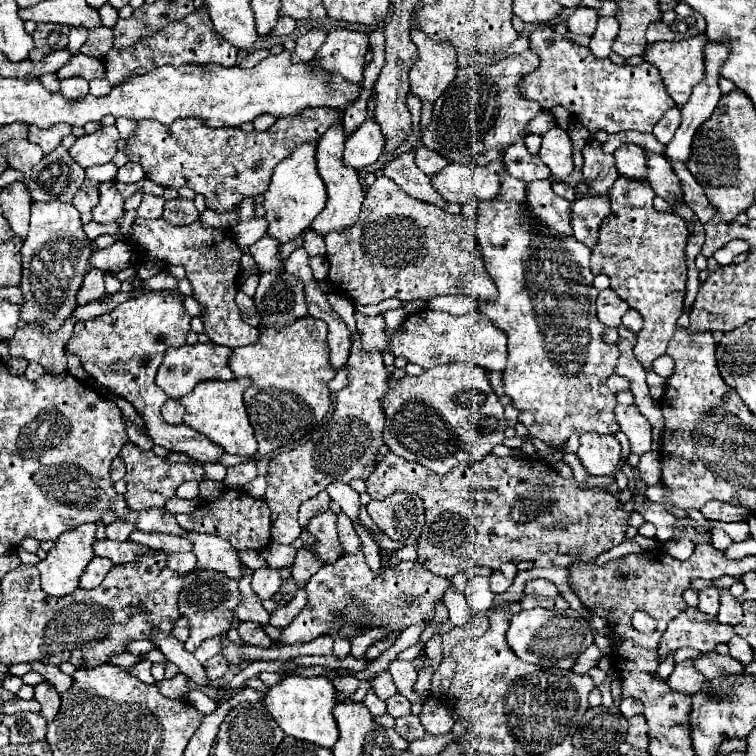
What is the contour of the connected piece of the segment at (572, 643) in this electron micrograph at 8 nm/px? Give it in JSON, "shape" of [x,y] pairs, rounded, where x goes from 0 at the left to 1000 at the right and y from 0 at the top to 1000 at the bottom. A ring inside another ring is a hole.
{"shape":[[[709,803],[701,808],[690,806],[677,813],[675,829],[669,835],[669,848],[675,858],[696,877],[714,880],[714,882],[754,885],[762,869],[786,851],[786,837],[778,821],[765,808],[751,806],[746,811],[733,811],[733,808]]]}

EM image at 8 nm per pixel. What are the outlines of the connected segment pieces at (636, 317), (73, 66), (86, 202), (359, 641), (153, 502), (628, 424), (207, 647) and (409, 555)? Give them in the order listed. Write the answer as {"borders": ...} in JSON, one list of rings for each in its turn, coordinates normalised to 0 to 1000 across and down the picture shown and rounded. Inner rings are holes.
{"borders":[[[[833,409],[833,411],[825,417],[823,430],[825,430],[828,435],[833,435],[836,440],[844,440],[844,438],[849,435],[849,430],[852,430],[852,422],[847,419],[847,414],[844,414],[841,409]]],[[[98,73],[93,83],[87,83],[77,97],[74,97],[79,104],[85,102],[111,102],[116,107],[122,104],[135,104],[140,102],[140,86],[138,81],[132,78],[124,78],[124,75],[116,75],[116,73]]],[[[111,245],[103,250],[103,255],[95,263],[95,271],[106,279],[108,284],[108,295],[119,295],[122,292],[122,274],[130,269],[130,253],[127,247]]],[[[487,835],[487,837],[481,837],[481,840],[468,843],[468,845],[466,845],[466,869],[479,872],[481,864],[484,864],[484,858],[487,858],[492,851],[497,851],[497,848],[503,845],[503,840],[508,840],[508,835]]],[[[169,583],[159,602],[156,602],[164,615],[167,615],[167,652],[164,660],[169,665],[172,673],[177,676],[190,676],[190,673],[212,673],[217,671],[217,665],[233,655],[233,647],[238,639],[243,636],[267,636],[270,631],[270,620],[265,615],[251,615],[251,612],[225,612],[217,604],[206,604],[204,597],[190,597],[183,589],[177,589],[175,583]]],[[[815,536],[812,541],[815,557],[820,562],[820,570],[833,581],[836,599],[849,602],[860,597],[862,586],[862,565],[857,554],[844,544],[844,538],[828,538],[828,536]]],[[[299,835],[291,837],[291,840],[286,840],[286,843],[280,843],[280,845],[272,845],[272,848],[259,858],[257,869],[259,869],[265,877],[272,877],[278,869],[283,869],[283,866],[288,866],[288,864],[294,861],[294,845],[296,845],[296,843],[299,843]]],[[[537,721],[526,729],[521,729],[521,734],[516,734],[516,745],[529,745],[529,742],[550,742],[550,724]]]]}

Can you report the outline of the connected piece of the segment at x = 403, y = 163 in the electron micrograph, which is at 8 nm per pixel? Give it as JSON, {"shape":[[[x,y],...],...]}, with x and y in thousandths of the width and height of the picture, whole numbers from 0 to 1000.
{"shape":[[[537,200],[524,210],[513,213],[508,221],[508,231],[516,234],[521,242],[526,242],[542,261],[577,271],[582,276],[590,274],[590,266],[585,263],[585,258],[571,247],[571,237],[550,221],[545,200]]]}

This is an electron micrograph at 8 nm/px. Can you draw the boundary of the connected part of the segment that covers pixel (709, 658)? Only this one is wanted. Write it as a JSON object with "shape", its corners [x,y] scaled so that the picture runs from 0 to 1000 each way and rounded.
{"shape":[[[934,864],[923,872],[918,872],[921,885],[934,893],[934,898],[944,898],[952,893],[979,893],[984,888],[981,877],[974,877],[966,866],[950,866],[950,864]]]}

